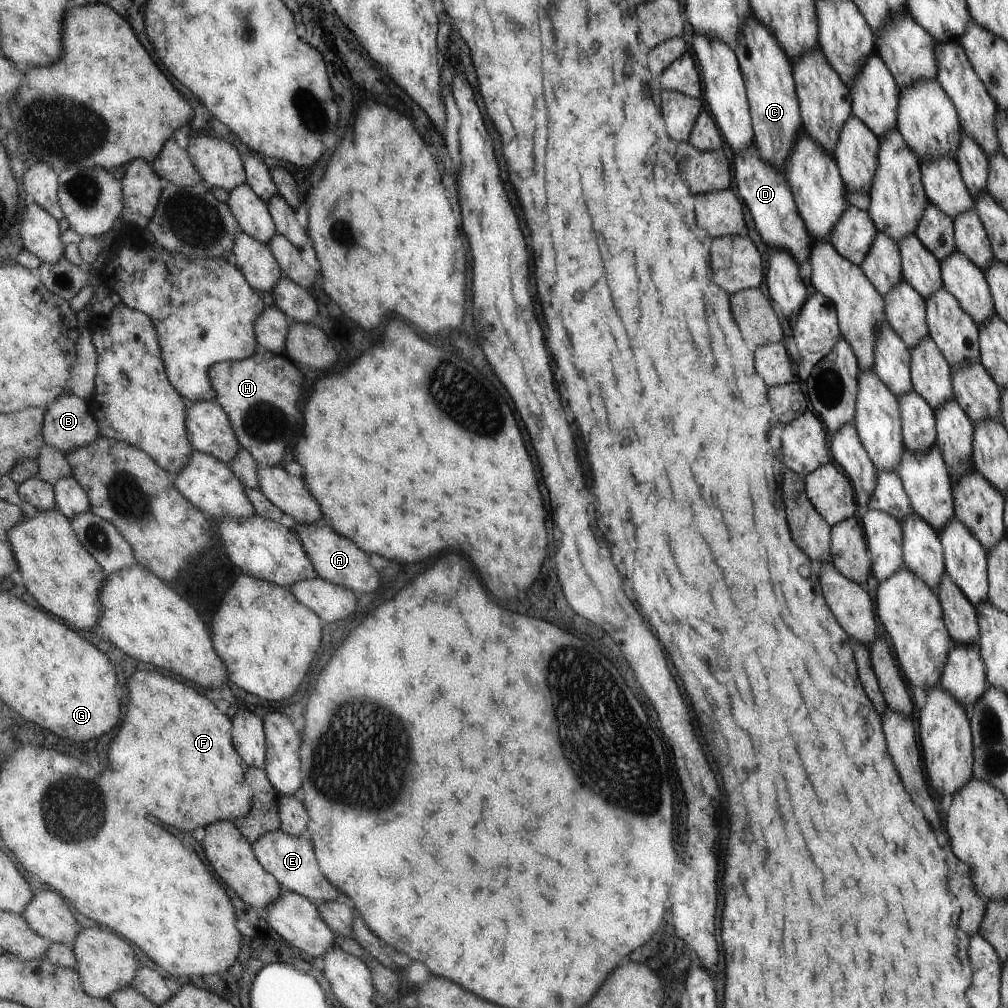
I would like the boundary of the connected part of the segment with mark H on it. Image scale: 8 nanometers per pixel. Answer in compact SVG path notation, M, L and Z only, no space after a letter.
M264 350L240 361L219 361L209 368L210 383L215 391L214 400L230 419L235 438L254 459L258 466L272 467L281 462L285 448L295 446L297 434L303 428L301 416L301 372L285 355L278 355Z

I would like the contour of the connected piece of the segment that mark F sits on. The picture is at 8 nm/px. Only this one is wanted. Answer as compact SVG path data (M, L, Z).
M137 670L129 688L131 702L125 722L109 745L108 760L115 770L106 784L101 773L99 786L105 792L105 804L119 810L115 814L125 808L147 810L153 818L183 832L215 820L245 816L251 790L243 778L243 760L229 742L229 718L191 686L153 670Z

